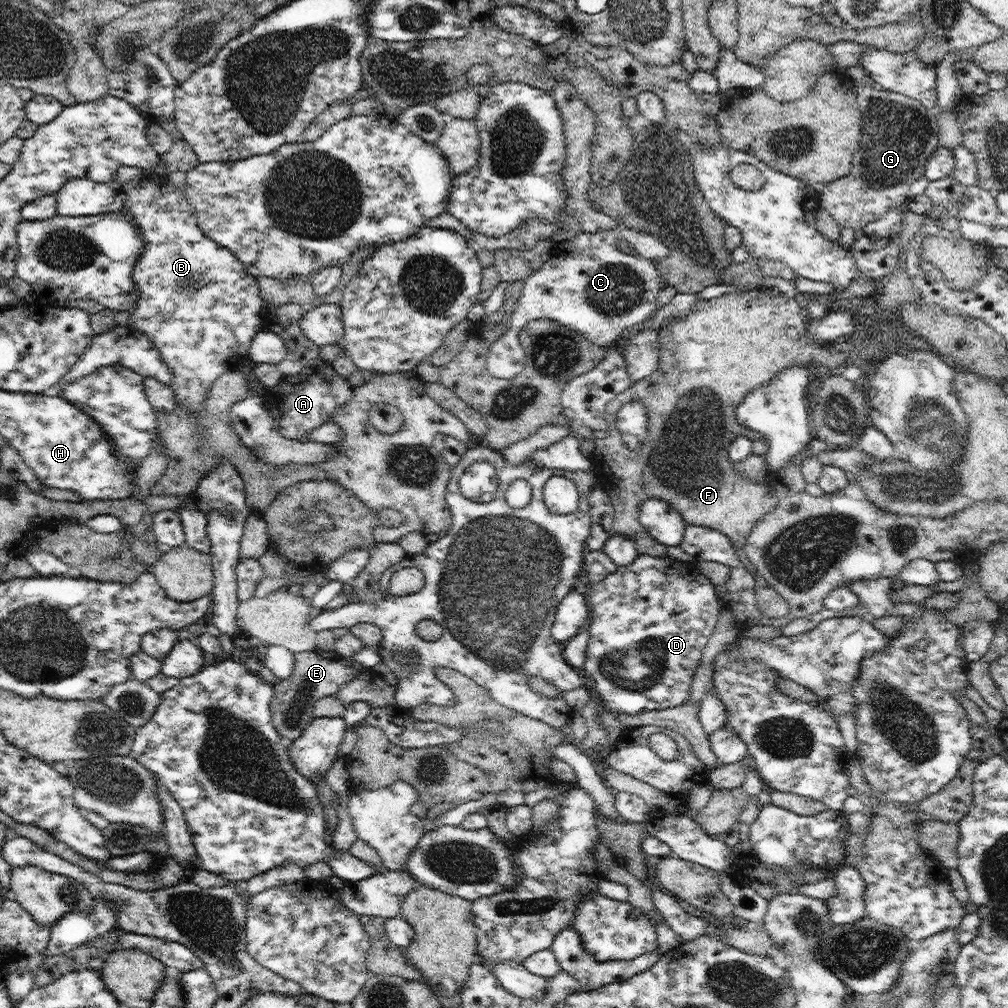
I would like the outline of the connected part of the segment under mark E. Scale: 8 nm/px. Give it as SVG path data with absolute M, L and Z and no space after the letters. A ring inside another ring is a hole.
M318 650L295 654L293 673L286 680L279 681L273 686L275 693L269 706L275 729L282 739L290 742L300 738L304 729L315 718L311 706L323 696L336 695L349 680L352 680L362 670L364 667L352 660L352 657L342 657L335 653L328 655Z

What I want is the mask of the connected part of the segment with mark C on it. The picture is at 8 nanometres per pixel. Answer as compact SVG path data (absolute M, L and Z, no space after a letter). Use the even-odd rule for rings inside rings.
M621 222L610 230L602 230L594 234L581 231L571 237L558 238L552 258L524 280L514 314L510 318L510 327L489 349L486 371L500 379L511 380L518 377L525 366L525 350L520 342L522 328L526 328L526 324L538 319L560 322L600 348L617 345L625 335L635 333L637 329L646 326L652 315L656 313L659 305L656 297L664 283L652 259L665 258L668 254L669 248L659 238L649 232L632 230ZM617 240L628 242L636 250L636 255L628 251L624 252L616 245Z

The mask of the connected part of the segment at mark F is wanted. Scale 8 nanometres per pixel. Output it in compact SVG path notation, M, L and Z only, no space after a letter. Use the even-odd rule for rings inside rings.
M764 290L727 292L715 300L698 299L680 322L670 323L670 326L658 331L658 369L646 379L632 384L632 387L615 396L606 405L605 419L609 426L609 436L593 441L595 450L591 459L594 469L614 507L612 533L631 538L636 543L639 555L666 557L666 546L654 538L647 537L646 530L639 521L640 507L644 500L654 497L665 500L681 513L686 523L710 527L720 531L722 535L727 535L742 565L756 576L758 584L755 589L755 601L760 610L770 618L786 616L790 609L788 601L759 574L747 557L744 545L754 525L765 514L771 513L779 500L775 495L772 480L749 481L734 470L734 462L729 459L729 447L737 437L756 437L754 431L738 424L735 413L750 391L768 386L786 368L821 364L841 374L853 363L850 360L850 351L832 352L816 343L808 333L808 326L810 320L806 306L785 296L768 296ZM633 400L643 402L647 408L647 433L650 437L645 447L636 452L626 448L621 431L615 423L620 407Z

